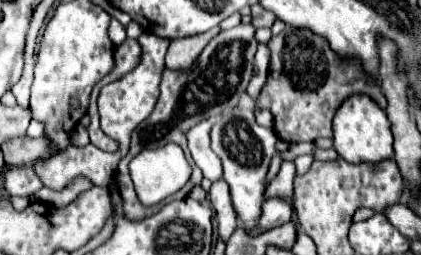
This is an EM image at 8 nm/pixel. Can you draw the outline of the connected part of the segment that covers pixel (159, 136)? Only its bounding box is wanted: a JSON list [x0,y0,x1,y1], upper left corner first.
[116,25,256,219]

